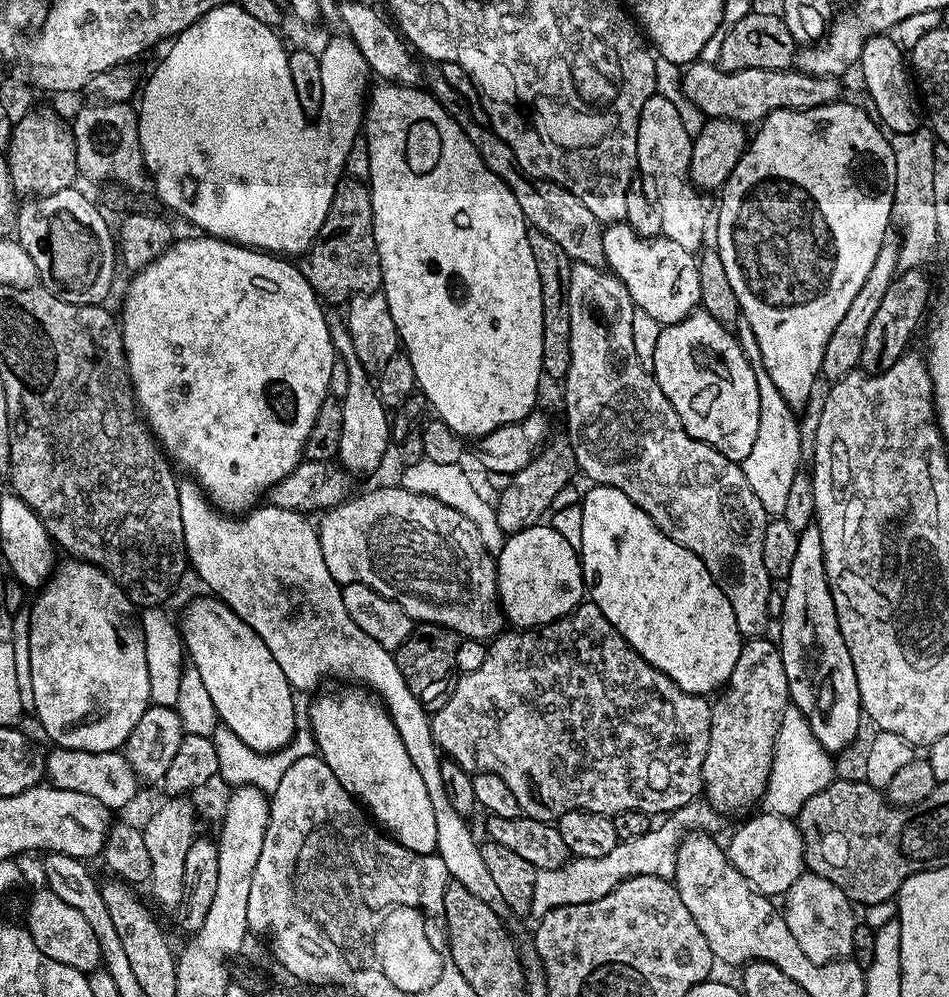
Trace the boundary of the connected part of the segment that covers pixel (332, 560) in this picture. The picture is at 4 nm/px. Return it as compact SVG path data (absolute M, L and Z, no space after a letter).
M393 486L393 488L376 488L373 492L362 493L361 496L359 494L353 495L338 507L327 509L319 517L319 520L318 531L322 557L325 558L326 567L330 570L330 574L341 586L346 584L368 584L378 594L382 594L386 598L390 598L398 606L402 606L404 613L411 616L413 621L425 624L441 624L443 628L449 628L452 632L459 632L461 637L470 640L487 641L501 631L502 609L496 595L496 560L493 553L485 548L481 533L478 531L478 525L467 514L454 510L429 496L423 496L417 492Z

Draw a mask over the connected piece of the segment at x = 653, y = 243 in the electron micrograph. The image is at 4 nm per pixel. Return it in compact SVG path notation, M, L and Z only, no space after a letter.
M626 222L607 225L603 229L602 250L604 264L612 275L626 286L632 303L646 310L662 326L682 322L701 307L699 296L699 266L697 257L682 250L678 242L670 242L664 235L640 236Z

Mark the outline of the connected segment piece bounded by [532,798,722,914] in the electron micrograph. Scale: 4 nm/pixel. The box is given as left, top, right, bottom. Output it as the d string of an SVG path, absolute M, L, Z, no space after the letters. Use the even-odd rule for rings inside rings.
M697 798L682 806L676 812L665 815L641 837L621 840L603 858L572 858L560 868L546 868L536 873L532 912L543 914L563 904L581 904L610 894L624 880L635 876L657 876L672 880L675 874L676 850L690 830L716 834L720 828L721 813L717 812L707 799Z

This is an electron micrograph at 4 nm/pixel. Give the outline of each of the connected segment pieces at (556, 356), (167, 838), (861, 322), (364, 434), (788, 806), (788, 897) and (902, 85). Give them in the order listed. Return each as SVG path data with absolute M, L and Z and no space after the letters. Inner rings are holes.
M529 231L530 250L534 253L534 262L538 266L538 282L542 282L542 366L543 375L556 382L563 381L566 370L570 370L570 270L573 261L558 246L546 238L546 234Z
M168 798L165 804L148 820L148 825L143 825L142 831L146 838L146 851L150 854L150 889L152 896L164 908L179 909L184 903L184 879L186 878L186 854L190 850L192 841L197 839L196 818L197 809L193 801L188 798Z
M889 230L883 236L882 246L879 247L878 255L874 260L873 269L870 270L869 277L863 282L862 289L858 290L857 297L850 302L850 307L846 310L845 317L838 322L837 329L831 334L830 341L826 344L826 351L822 356L820 371L824 378L827 377L829 379L828 381L838 381L859 367L867 327L870 326L870 321L874 318L874 313L878 310L883 295L889 289L890 282L897 275L896 268L899 253L900 237L897 233Z
M329 315L328 329L337 357L349 367L347 391L342 399L342 434L338 460L349 473L372 472L383 462L384 455L390 452L390 412L377 397L370 373L358 362L358 354L354 354L354 342L350 342L347 319L343 315Z
M794 706L788 707L782 714L782 726L778 730L775 742L772 769L762 801L763 807L774 815L795 817L807 800L814 798L818 790L832 783L832 760L833 757L818 742L818 738L814 738L804 715Z
M805 870L782 896L782 901L786 924L811 962L822 964L831 960L846 960L852 956L858 916L852 913L854 905L848 895L838 890L834 882Z
M888 34L871 36L864 43L864 49L860 55L858 73L864 79L864 88L876 107L875 115L879 123L892 134L910 134L921 127L922 100L919 95L908 85L910 68L906 63L905 53L895 39ZM913 90L913 93L912 93ZM880 115L880 116L879 116Z

